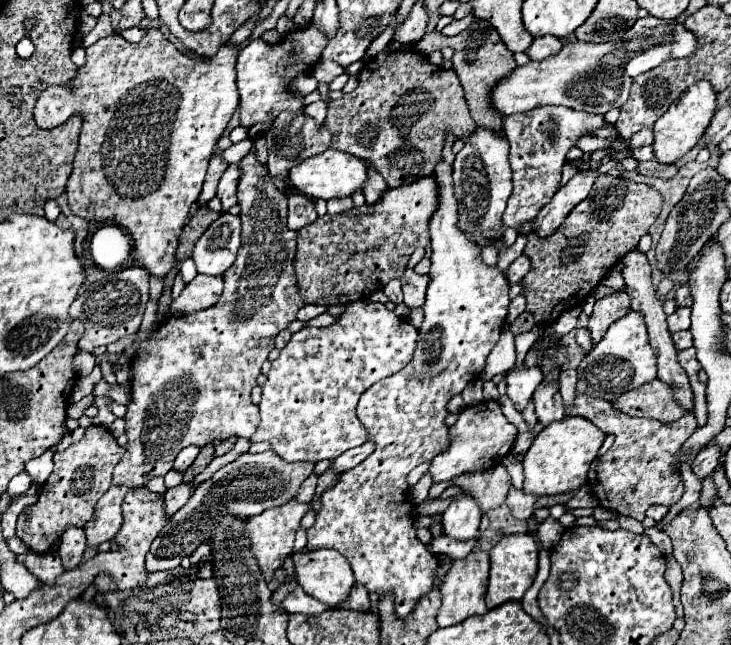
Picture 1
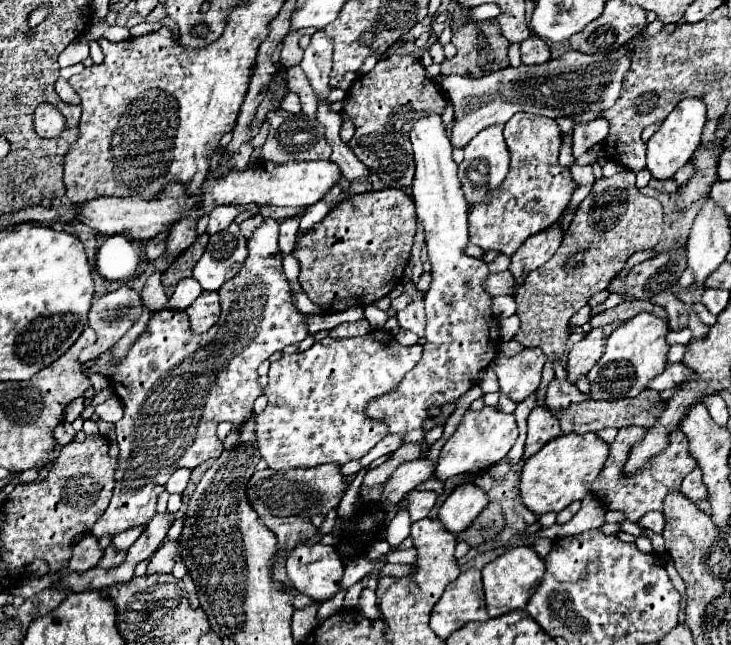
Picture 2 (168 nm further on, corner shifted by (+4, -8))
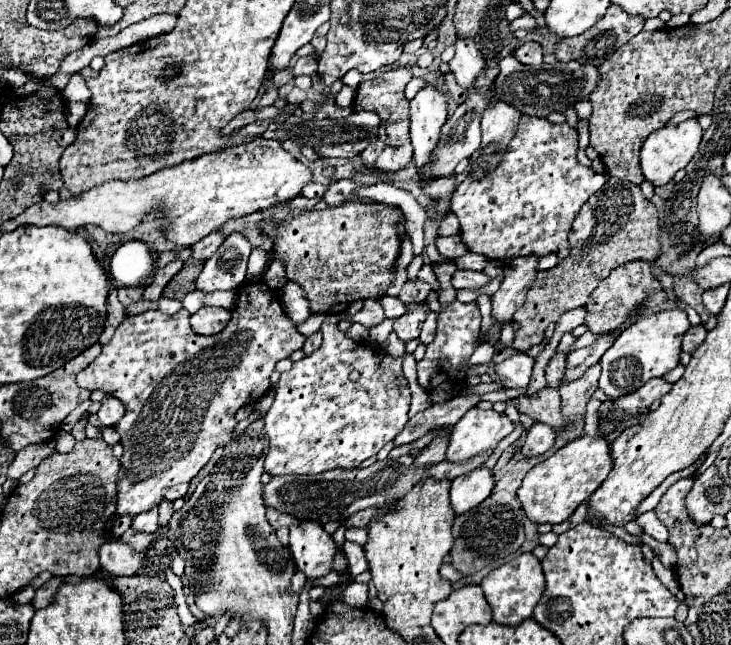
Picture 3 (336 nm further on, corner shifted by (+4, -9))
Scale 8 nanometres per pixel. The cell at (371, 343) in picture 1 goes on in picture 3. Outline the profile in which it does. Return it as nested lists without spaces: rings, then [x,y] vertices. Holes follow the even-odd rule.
[[[328,316],[322,322],[322,346],[310,356],[294,362],[294,366],[278,380],[274,404],[264,418],[266,434],[270,438],[264,470],[270,476],[320,474],[334,468],[358,468],[360,462],[378,454],[386,442],[394,440],[408,422],[410,390],[402,374],[402,358],[372,352],[364,344],[346,338],[346,334],[338,328],[338,322],[338,316]],[[354,370],[360,372],[358,380],[350,378],[350,372]]]

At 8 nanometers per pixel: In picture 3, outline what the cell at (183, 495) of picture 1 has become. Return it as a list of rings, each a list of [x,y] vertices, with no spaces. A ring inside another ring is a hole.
[[[54,576],[54,578],[48,580],[44,586],[40,586],[40,588],[36,590],[36,596],[34,596],[34,600],[32,600],[32,606],[36,606],[36,610],[46,608],[46,606],[52,602],[52,598],[54,598],[60,582],[62,582],[62,578],[56,578],[56,576]]]

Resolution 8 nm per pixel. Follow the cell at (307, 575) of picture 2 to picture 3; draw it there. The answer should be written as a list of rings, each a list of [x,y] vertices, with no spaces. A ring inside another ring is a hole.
[[[306,520],[302,524],[290,526],[290,552],[294,556],[296,568],[310,580],[318,580],[332,570],[336,544],[332,536],[326,534],[322,524]]]

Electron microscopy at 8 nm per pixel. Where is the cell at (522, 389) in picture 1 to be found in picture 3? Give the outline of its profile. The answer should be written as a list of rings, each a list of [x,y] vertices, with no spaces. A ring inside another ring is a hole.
[[[518,352],[512,358],[506,358],[504,362],[496,364],[494,370],[506,388],[526,388],[532,376],[532,366],[534,358]]]

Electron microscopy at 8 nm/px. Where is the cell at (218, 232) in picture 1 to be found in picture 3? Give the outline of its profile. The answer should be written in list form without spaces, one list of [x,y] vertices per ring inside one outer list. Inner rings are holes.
[[[230,234],[220,250],[204,264],[196,288],[208,294],[216,290],[236,290],[244,282],[250,252],[252,248],[244,236]]]

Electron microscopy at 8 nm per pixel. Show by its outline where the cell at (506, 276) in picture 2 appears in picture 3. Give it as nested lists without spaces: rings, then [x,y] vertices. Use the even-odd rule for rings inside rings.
[[[456,270],[452,276],[452,286],[456,290],[460,288],[468,288],[468,290],[476,290],[482,288],[490,282],[490,278],[484,272],[472,272],[472,270]]]

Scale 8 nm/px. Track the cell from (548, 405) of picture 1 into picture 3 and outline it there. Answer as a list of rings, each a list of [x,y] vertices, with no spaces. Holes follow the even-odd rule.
[[[534,424],[530,430],[528,430],[528,436],[526,436],[526,442],[522,446],[522,454],[524,456],[540,456],[544,452],[548,452],[552,446],[554,446],[554,440],[556,440],[556,430],[546,426],[546,424]]]

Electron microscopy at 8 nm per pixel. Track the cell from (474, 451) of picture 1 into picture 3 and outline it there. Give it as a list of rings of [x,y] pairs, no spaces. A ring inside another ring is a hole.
[[[472,408],[452,428],[446,458],[448,462],[464,462],[478,452],[498,446],[498,442],[504,440],[512,430],[514,424],[506,414]]]

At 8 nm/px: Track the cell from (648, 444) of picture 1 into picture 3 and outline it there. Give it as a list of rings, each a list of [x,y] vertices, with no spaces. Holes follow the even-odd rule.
[[[556,352],[548,366],[546,366],[546,380],[548,380],[548,386],[552,388],[558,388],[560,386],[560,378],[564,378],[564,362],[566,362],[566,354],[564,352]]]

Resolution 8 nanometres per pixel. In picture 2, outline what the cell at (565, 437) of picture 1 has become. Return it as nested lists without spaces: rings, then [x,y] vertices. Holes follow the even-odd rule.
[[[566,433],[548,441],[538,453],[526,459],[520,475],[522,503],[534,513],[562,511],[572,501],[580,501],[590,493],[590,483],[596,479],[608,457],[608,445],[596,433]]]

